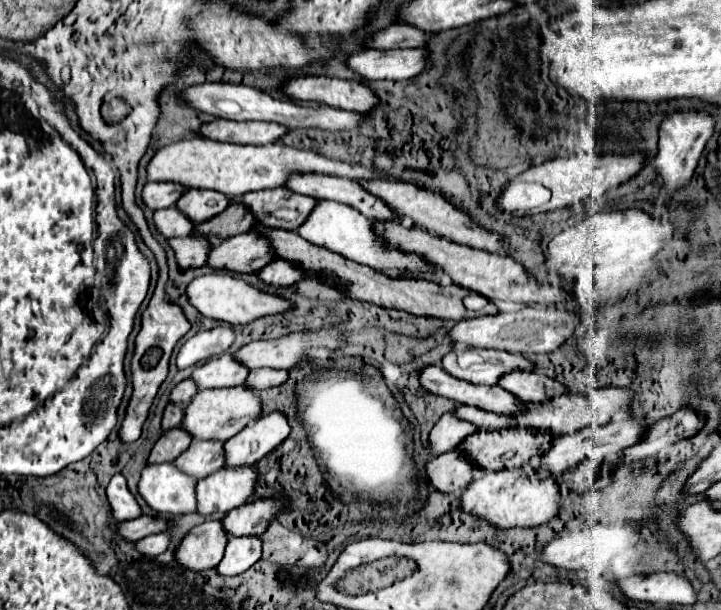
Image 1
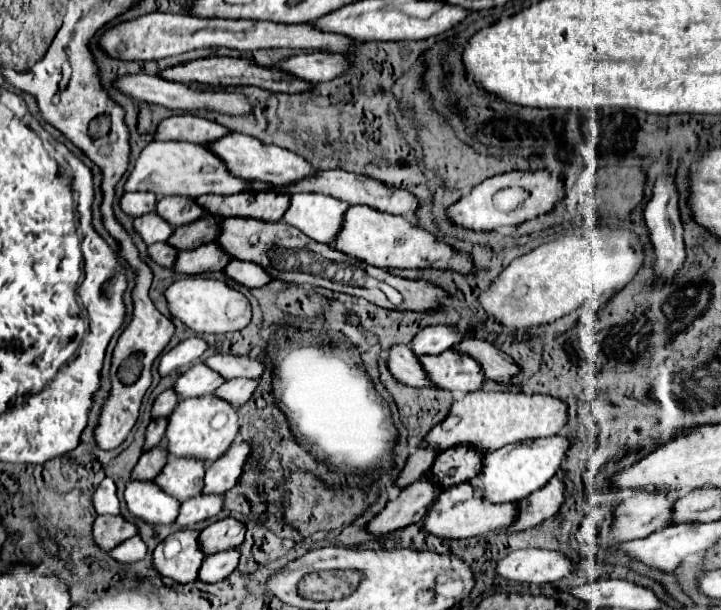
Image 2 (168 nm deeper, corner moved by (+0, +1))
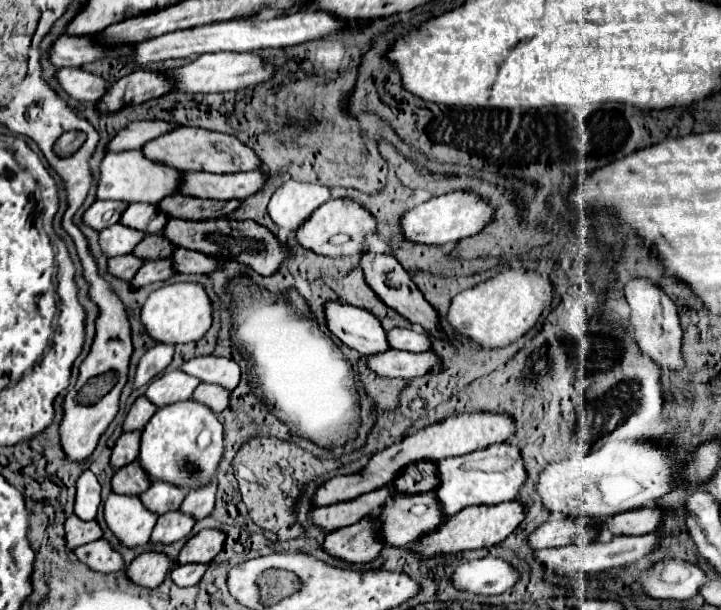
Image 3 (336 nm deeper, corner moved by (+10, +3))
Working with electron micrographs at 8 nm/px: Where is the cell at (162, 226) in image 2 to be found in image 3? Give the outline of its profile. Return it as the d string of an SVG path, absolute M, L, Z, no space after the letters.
M113 224L113 228L99 232L99 246L107 258L129 254L141 240L141 232L133 232L133 228L125 228L123 224Z

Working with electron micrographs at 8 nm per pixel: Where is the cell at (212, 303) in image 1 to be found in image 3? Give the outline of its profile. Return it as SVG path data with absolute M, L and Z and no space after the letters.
M181 282L181 284L167 284L155 290L147 302L141 306L141 324L151 340L161 344L187 344L203 338L203 334L211 326L211 302L205 294L201 284L195 282Z

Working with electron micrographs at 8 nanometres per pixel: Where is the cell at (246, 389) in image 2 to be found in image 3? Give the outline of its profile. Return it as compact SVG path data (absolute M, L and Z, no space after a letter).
M199 384L193 392L193 400L199 404L205 404L207 408L211 408L215 414L223 412L229 406L229 390L225 388L217 388L215 384Z

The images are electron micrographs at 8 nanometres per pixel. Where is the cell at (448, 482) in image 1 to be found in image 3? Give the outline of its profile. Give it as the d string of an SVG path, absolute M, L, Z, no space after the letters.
M363 518L349 528L327 534L321 548L343 562L367 564L379 556L383 544L377 540L377 522L369 518L369 524L365 524Z

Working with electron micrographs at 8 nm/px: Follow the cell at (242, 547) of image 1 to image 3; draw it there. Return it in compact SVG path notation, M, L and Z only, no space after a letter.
M177 564L177 568L173 568L171 572L171 580L177 586L195 586L201 580L201 572L205 572L205 564L187 564L181 566Z

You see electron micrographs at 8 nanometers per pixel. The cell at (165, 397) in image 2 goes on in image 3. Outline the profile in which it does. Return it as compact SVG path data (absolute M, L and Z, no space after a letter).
M143 396L137 398L133 402L133 406L129 408L129 414L127 418L123 420L123 432L133 432L133 430L141 430L149 420L151 416L155 414L157 408L153 408L153 404L149 404Z

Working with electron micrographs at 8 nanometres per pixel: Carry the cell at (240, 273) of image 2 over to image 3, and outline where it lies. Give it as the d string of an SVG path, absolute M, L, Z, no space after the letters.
M175 248L171 262L173 270L179 274L209 274L217 268L217 262L211 256L187 248Z

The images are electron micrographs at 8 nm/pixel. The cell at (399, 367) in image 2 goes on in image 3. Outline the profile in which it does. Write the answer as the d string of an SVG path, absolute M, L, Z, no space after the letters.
M327 300L323 310L327 328L345 346L361 352L363 356L369 352L389 350L385 342L385 330L381 328L377 316L373 316L369 310L339 300Z

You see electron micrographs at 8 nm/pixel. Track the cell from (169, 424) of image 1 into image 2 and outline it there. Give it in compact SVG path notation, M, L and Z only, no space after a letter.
M153 418L151 424L147 426L147 434L145 434L145 450L157 446L163 436L165 436L165 430L167 430L167 418Z

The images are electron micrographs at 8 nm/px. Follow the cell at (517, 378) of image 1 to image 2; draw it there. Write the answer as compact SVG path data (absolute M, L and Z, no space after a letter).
M463 340L455 348L471 354L483 366L483 370L487 374L487 380L493 380L497 384L511 382L515 376L521 374L521 368L517 366L517 362L513 362L513 358L509 354L501 352L499 348L491 346L489 342L483 342L483 340Z

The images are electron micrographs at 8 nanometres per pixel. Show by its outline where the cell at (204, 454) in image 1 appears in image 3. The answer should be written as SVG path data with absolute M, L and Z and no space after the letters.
M153 484L149 486L147 492L141 494L141 504L151 510L153 514L161 516L165 512L171 512L171 510L177 510L183 502L187 492L181 492L181 488L171 488L169 484Z

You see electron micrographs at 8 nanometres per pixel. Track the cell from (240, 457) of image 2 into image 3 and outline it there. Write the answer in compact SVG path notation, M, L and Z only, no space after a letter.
M217 482L209 484L209 488L199 488L197 492L189 492L179 510L195 520L203 520L213 512L215 492L217 492Z

